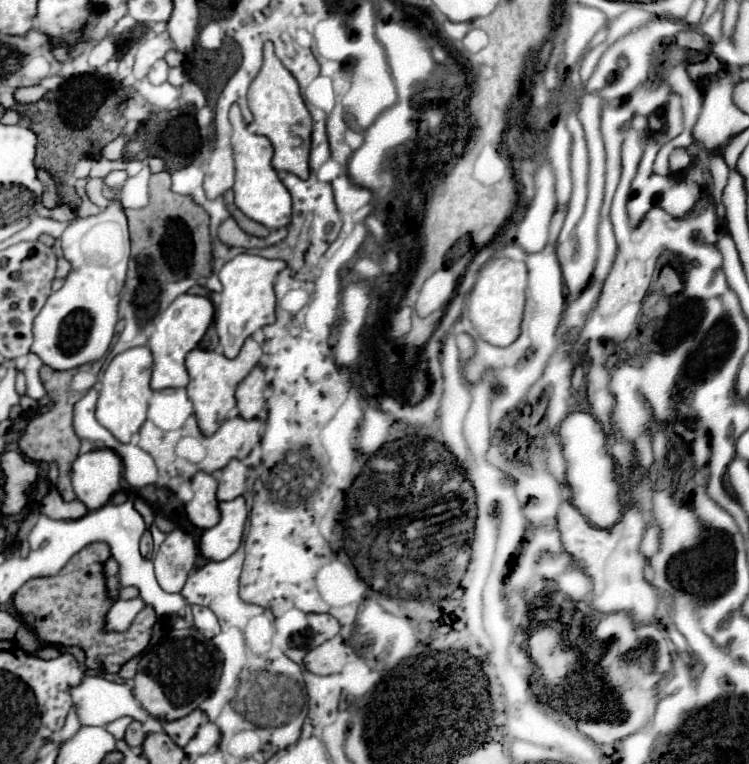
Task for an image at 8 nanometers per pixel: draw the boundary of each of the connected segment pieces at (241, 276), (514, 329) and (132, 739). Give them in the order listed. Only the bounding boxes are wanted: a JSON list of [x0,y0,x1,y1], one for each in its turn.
[[216,254,286,358],[468,258,526,346],[124,722,146,748]]

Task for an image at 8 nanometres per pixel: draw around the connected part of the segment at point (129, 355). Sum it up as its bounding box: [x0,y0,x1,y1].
[96,346,152,442]

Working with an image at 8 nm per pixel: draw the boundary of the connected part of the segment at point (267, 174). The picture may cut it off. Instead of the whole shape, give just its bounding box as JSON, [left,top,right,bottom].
[230,106,292,230]

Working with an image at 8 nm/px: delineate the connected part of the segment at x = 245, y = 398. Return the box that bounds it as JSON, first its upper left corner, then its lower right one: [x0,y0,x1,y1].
[236,366,266,418]

